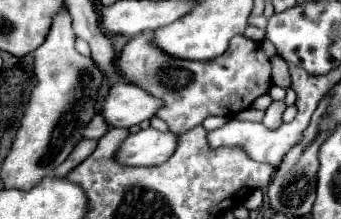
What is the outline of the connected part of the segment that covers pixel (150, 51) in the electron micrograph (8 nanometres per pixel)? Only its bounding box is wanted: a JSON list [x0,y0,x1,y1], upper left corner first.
[117,34,275,134]

